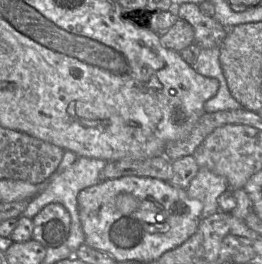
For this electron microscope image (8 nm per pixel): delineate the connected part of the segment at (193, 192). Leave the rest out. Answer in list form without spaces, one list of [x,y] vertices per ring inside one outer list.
[[[199,168],[186,191],[188,198],[202,203],[202,219],[219,211],[218,197],[226,190],[228,182],[224,177],[205,168]]]

